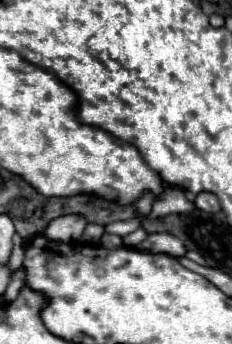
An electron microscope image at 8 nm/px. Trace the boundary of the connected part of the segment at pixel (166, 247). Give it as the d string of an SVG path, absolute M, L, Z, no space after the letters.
M153 233L149 235L139 249L147 251L147 253L167 253L167 255L185 255L185 245L173 237L173 235L165 235L165 233Z

